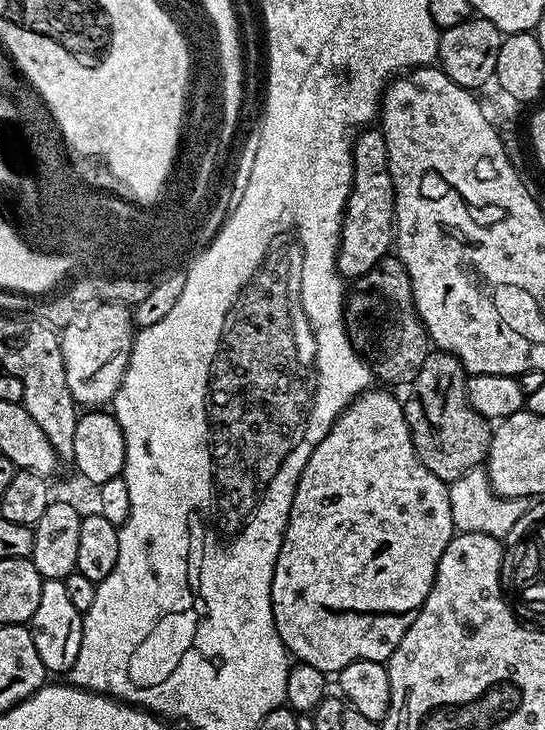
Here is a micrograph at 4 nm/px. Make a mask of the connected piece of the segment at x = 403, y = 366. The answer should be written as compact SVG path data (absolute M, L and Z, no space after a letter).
M395 254L383 256L369 272L351 281L344 297L344 328L353 350L368 363L377 381L408 386L422 370L430 351L428 331L414 306L410 274Z

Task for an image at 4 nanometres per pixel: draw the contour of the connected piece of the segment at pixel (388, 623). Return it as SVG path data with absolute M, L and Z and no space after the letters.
M376 386L360 393L330 426L326 438L314 446L314 454L310 454L310 462L302 470L302 478L298 478L294 490L294 502L290 506L290 514L286 522L286 530L282 538L282 550L278 550L278 562L274 566L274 582L272 583L272 609L274 622L278 626L278 634L288 647L289 653L299 663L314 666L325 674L338 674L350 662L359 660L379 660L386 662L402 642L402 634L410 630L410 622L418 614L422 602L426 602L426 594L430 594L430 586L434 586L434 574L438 570L438 558L442 558L442 550L452 541L454 525L452 522L452 503L450 488L445 481L439 480L416 457L414 442L410 438L408 423L404 417L404 405L401 397L391 396L383 387Z

